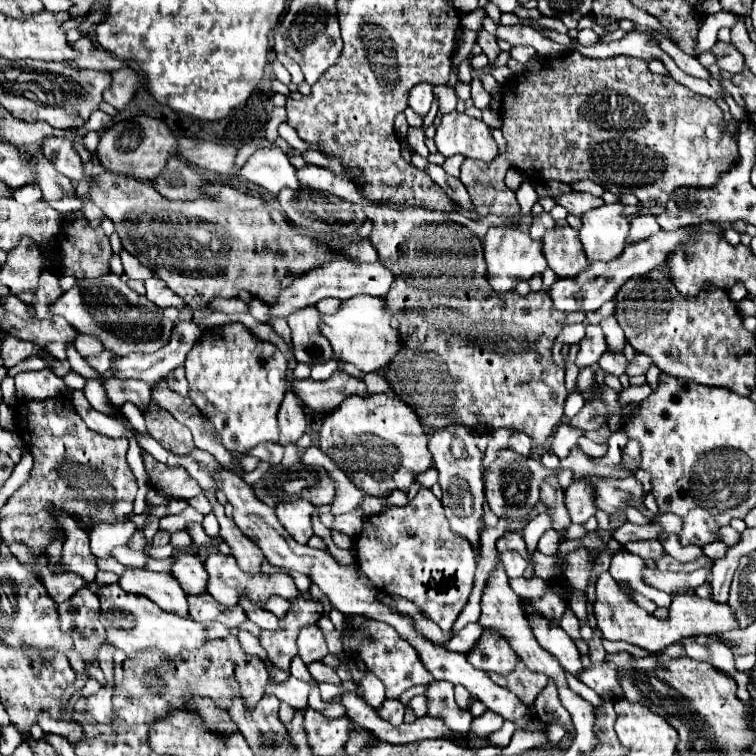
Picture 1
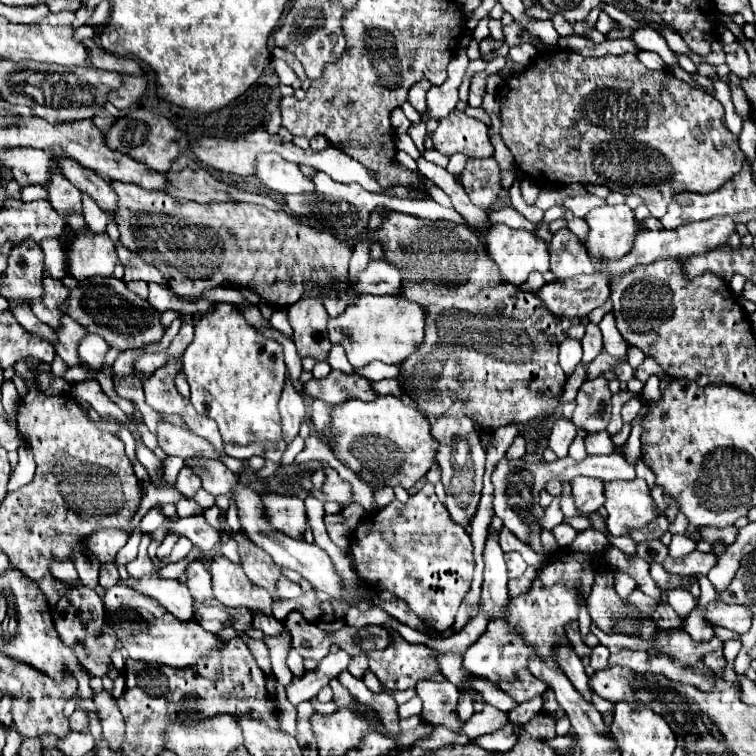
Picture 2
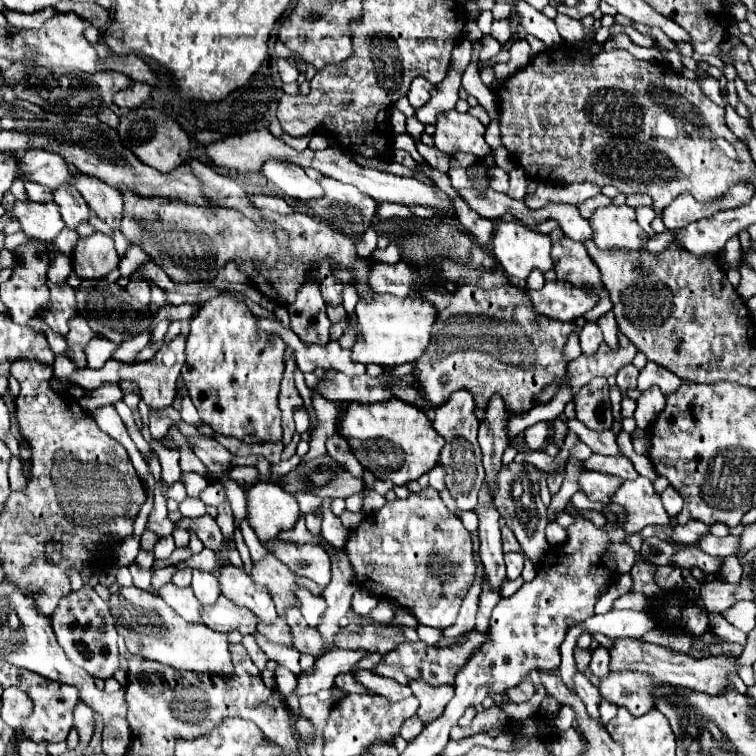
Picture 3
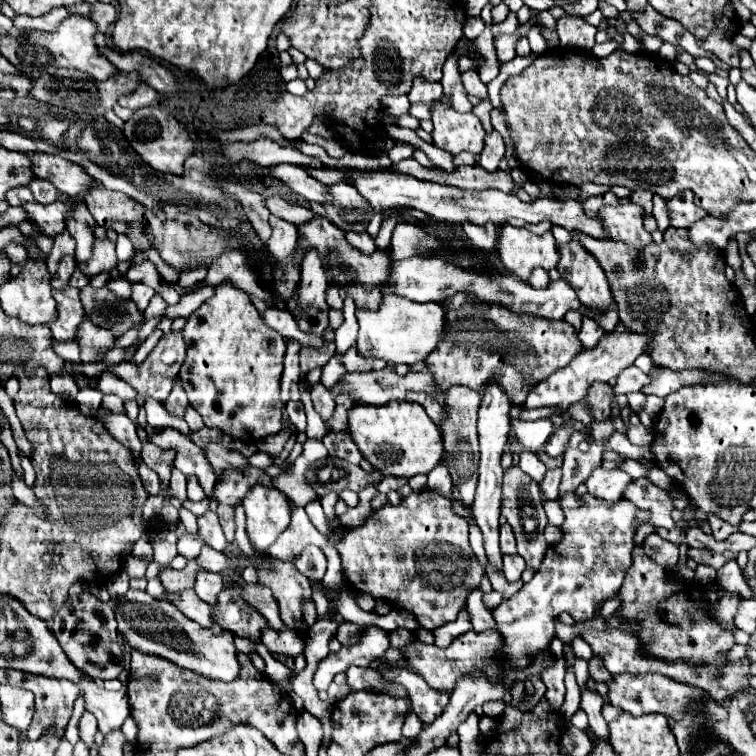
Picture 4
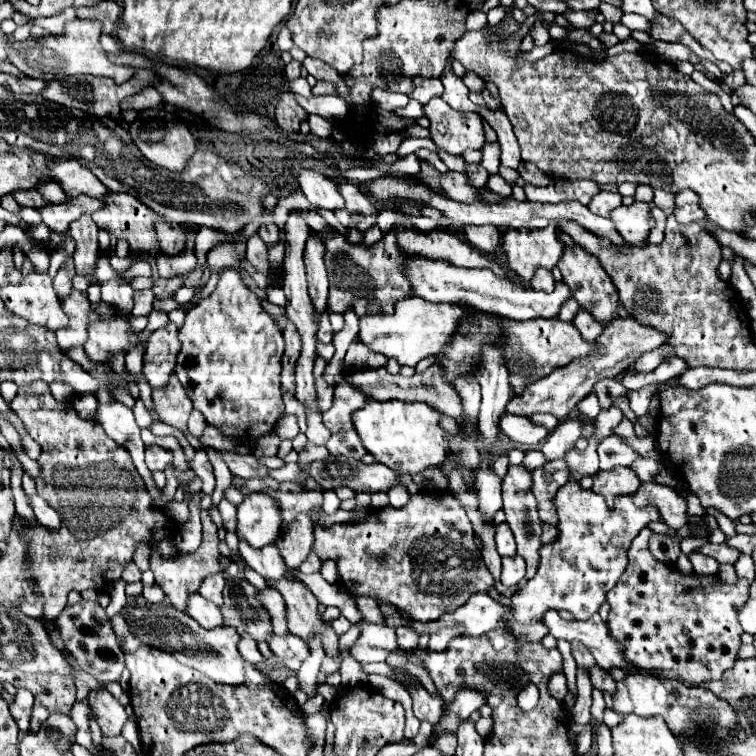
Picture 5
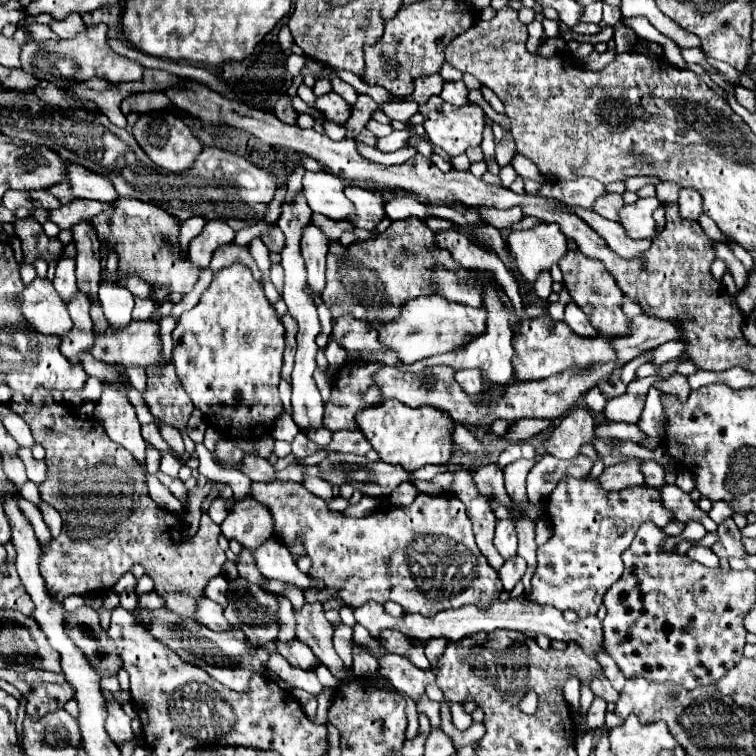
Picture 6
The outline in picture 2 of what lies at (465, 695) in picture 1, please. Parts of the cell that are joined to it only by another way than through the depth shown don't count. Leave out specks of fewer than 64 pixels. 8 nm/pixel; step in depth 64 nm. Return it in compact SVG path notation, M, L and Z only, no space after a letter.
M462 698L462 700L460 700L460 706L458 706L458 718L460 718L462 722L468 722L472 714L474 714L474 702L468 700L468 698Z

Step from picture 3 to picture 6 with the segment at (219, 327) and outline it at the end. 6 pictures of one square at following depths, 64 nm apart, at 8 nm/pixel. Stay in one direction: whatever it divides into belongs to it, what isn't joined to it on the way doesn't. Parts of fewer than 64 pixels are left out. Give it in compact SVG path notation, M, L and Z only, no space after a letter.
M234 262L214 274L200 302L180 316L172 340L172 362L184 390L220 432L236 438L270 432L274 420L282 414L278 382L284 326L246 264Z

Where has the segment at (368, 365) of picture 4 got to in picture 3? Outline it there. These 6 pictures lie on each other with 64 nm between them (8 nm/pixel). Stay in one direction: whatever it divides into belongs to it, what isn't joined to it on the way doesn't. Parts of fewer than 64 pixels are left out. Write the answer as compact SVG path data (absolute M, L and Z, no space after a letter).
M258 317L258 328L268 334L277 334L285 344L296 352L296 360L298 360L298 368L306 374L306 372L314 372L316 368L328 370L340 370L344 374L364 374L366 372L366 364L354 362L350 358L350 350L340 348L338 342L328 342L326 346L308 346L303 344L297 335L288 328L284 328L278 322Z

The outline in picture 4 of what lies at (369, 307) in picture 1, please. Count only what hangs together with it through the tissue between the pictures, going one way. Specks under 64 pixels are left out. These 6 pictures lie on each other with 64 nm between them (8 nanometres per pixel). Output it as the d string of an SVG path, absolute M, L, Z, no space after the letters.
M384 294L382 306L378 310L358 310L356 316L360 324L358 332L360 354L410 366L420 360L426 360L428 354L438 348L448 324L446 310L442 304L414 302L396 294Z

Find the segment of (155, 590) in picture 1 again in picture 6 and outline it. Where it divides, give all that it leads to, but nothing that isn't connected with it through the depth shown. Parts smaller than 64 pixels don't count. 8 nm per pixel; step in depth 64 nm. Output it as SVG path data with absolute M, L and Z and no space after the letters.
M204 598L200 600L200 608L198 608L198 622L210 630L230 630L230 624L224 618L224 612L220 608L220 604Z

